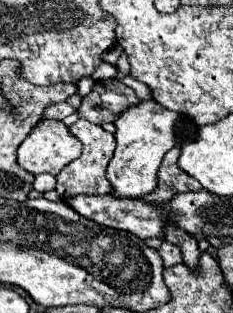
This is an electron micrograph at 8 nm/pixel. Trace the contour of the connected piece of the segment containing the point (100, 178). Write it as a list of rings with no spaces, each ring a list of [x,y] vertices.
[[[77,120],[73,126],[69,126],[69,132],[83,144],[83,152],[77,160],[67,164],[59,176],[57,176],[57,194],[63,200],[69,200],[73,196],[97,196],[97,194],[107,194],[111,192],[109,182],[105,180],[105,168],[113,156],[115,150],[115,136],[105,132],[101,126],[87,122],[87,120]]]

